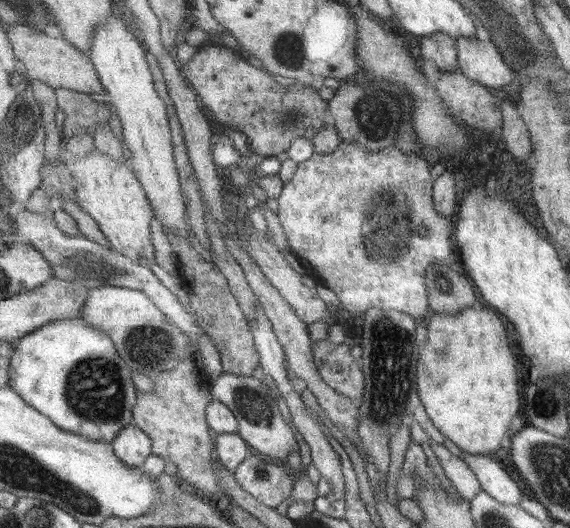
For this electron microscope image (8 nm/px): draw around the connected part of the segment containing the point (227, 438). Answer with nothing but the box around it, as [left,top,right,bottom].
[216,434,256,472]

